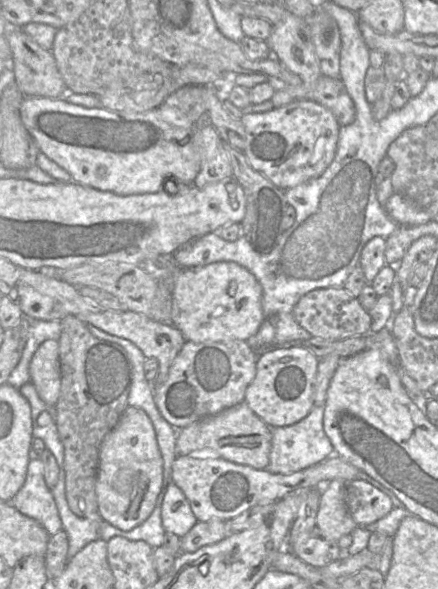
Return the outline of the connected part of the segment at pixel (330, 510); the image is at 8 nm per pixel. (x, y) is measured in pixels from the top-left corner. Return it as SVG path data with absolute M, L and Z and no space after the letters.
M332 480L326 483L320 489L316 530L324 539L337 542L357 527L346 506L344 481Z

